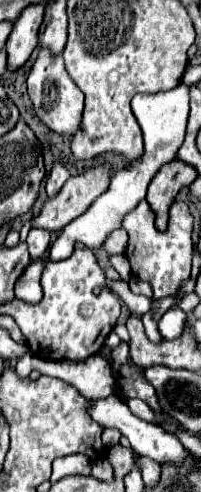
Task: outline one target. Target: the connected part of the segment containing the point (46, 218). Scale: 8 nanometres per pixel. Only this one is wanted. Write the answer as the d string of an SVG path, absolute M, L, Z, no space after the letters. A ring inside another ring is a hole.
M110 163L90 167L82 175L70 177L62 191L44 203L42 213L32 219L32 227L62 231L66 223L80 217L94 203L94 199L108 189L110 177L112 177Z

